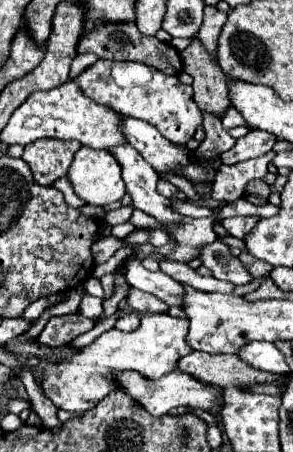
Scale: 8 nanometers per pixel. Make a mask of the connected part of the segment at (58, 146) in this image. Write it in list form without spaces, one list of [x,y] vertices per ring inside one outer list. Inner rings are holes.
[[[36,140],[24,146],[22,160],[30,166],[34,180],[40,186],[52,186],[58,178],[68,174],[72,158],[82,144],[76,140]]]

